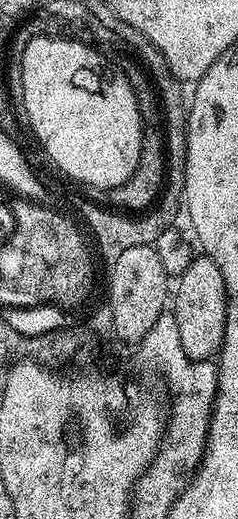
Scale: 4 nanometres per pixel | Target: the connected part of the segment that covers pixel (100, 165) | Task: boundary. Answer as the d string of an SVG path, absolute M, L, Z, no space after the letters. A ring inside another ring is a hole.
M33 37L19 55L23 99L20 104L29 116L29 125L45 153L73 181L108 191L127 183L139 163L141 112L128 76L120 73L101 53L81 41L65 37Z

